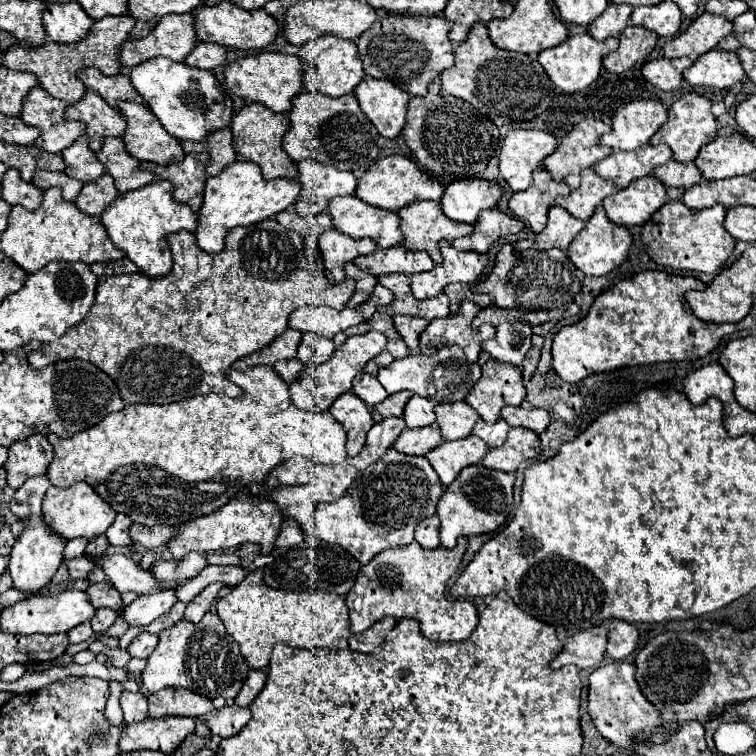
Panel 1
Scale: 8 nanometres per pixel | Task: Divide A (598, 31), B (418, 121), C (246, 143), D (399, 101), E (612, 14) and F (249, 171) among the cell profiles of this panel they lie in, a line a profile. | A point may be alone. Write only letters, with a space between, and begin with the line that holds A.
A E
B
C
D
F

